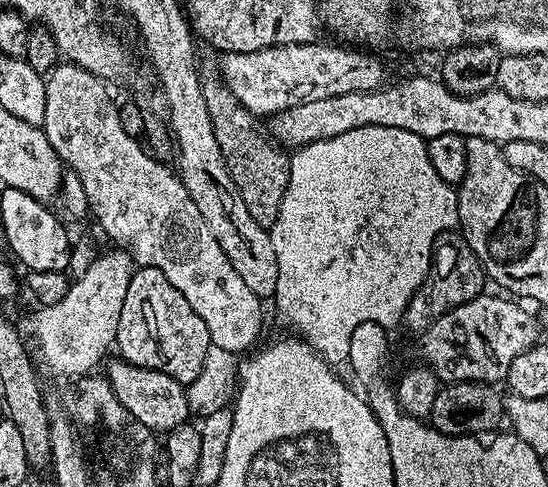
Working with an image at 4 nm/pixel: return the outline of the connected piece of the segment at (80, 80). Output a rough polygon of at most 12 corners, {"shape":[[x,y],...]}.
{"shape":[[70,62],[43,133],[86,207],[161,270],[214,347],[254,349],[245,286],[178,175]]}

